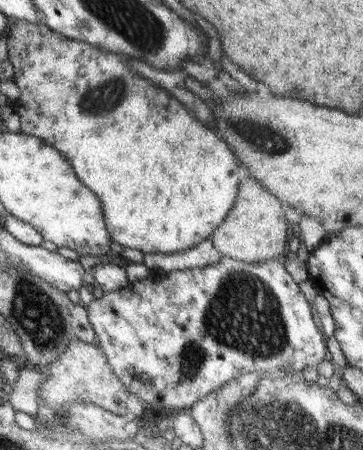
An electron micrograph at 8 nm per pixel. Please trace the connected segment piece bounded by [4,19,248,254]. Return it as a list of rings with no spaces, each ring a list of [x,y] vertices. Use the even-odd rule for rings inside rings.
[[[10,19],[9,26],[5,31],[8,47],[8,60],[14,69],[13,81],[19,86],[20,96],[12,102],[11,108],[21,118],[21,132],[41,138],[46,144],[59,150],[68,162],[72,162],[72,168],[82,184],[86,184],[102,202],[102,212],[106,230],[110,230],[112,241],[118,242],[122,246],[141,250],[144,254],[172,254],[182,250],[194,248],[202,240],[210,238],[214,230],[224,222],[230,209],[236,202],[238,194],[238,184],[242,178],[246,178],[246,170],[240,168],[236,156],[232,154],[230,146],[208,126],[204,126],[200,120],[190,116],[190,112],[184,108],[182,102],[176,98],[168,96],[166,90],[156,88],[152,82],[148,82],[142,75],[138,75],[131,66],[125,62],[126,57],[119,53],[105,51],[100,47],[66,38],[63,34],[58,34],[50,30],[41,22],[32,24],[25,20]]]

